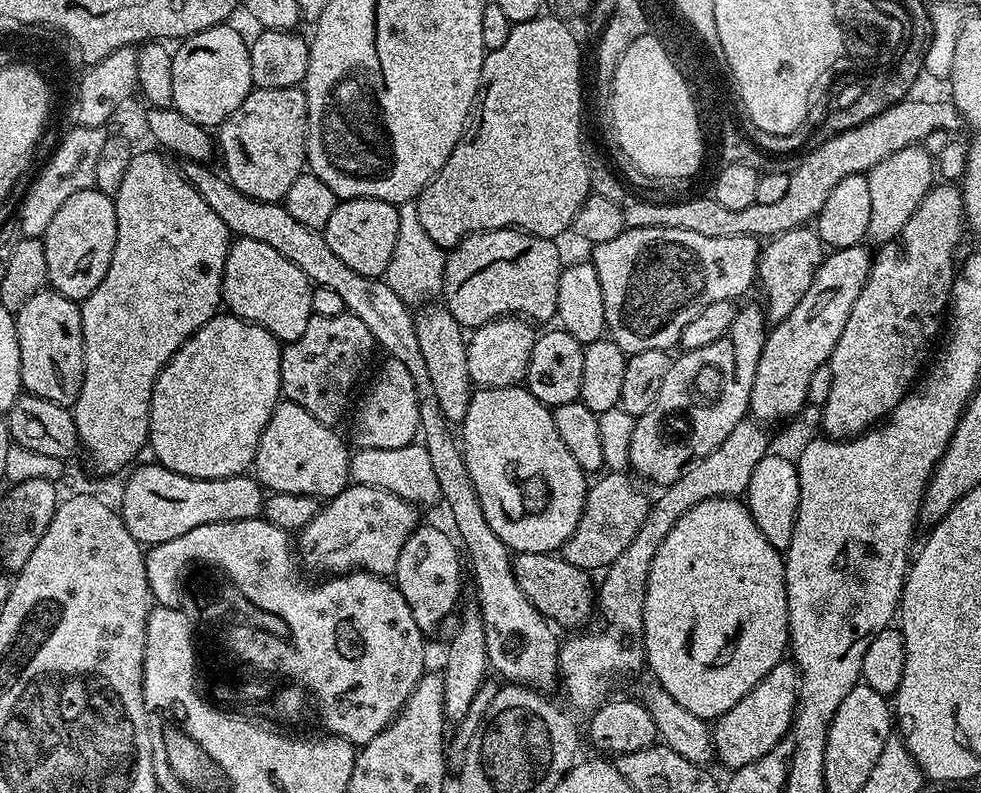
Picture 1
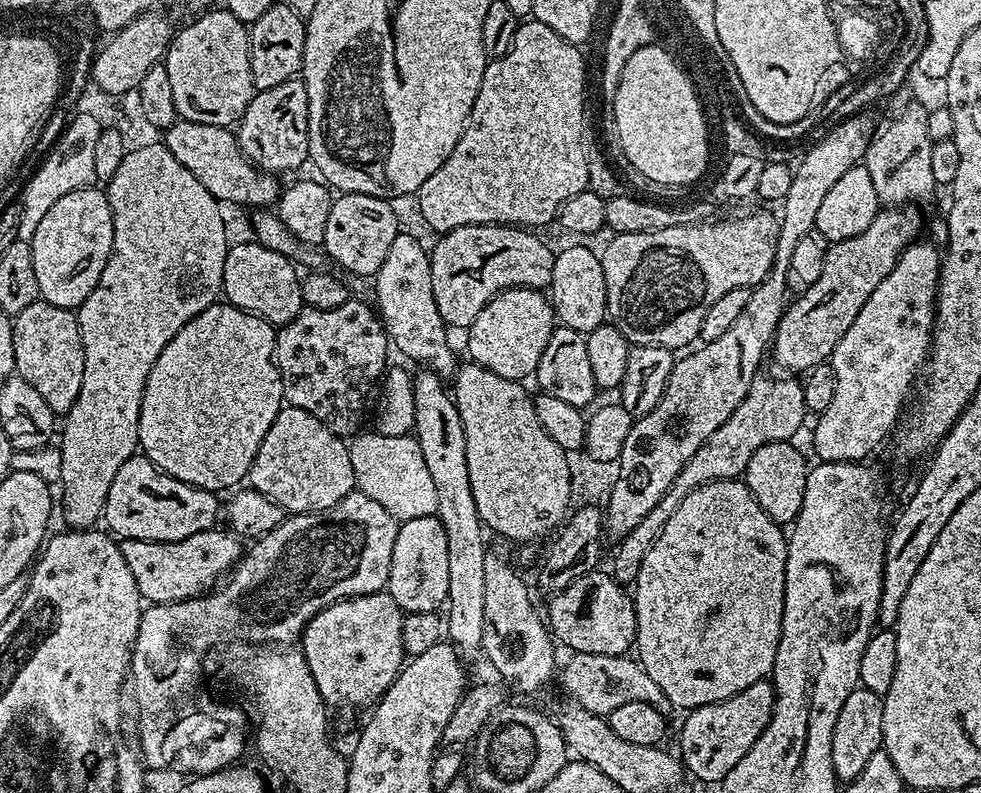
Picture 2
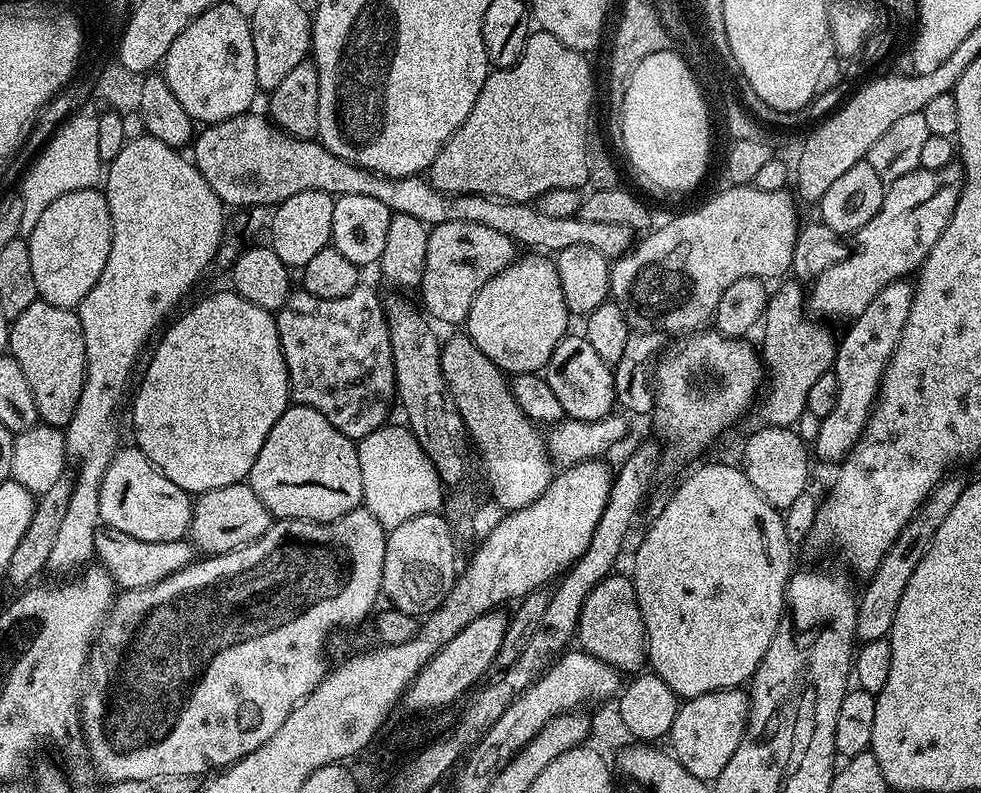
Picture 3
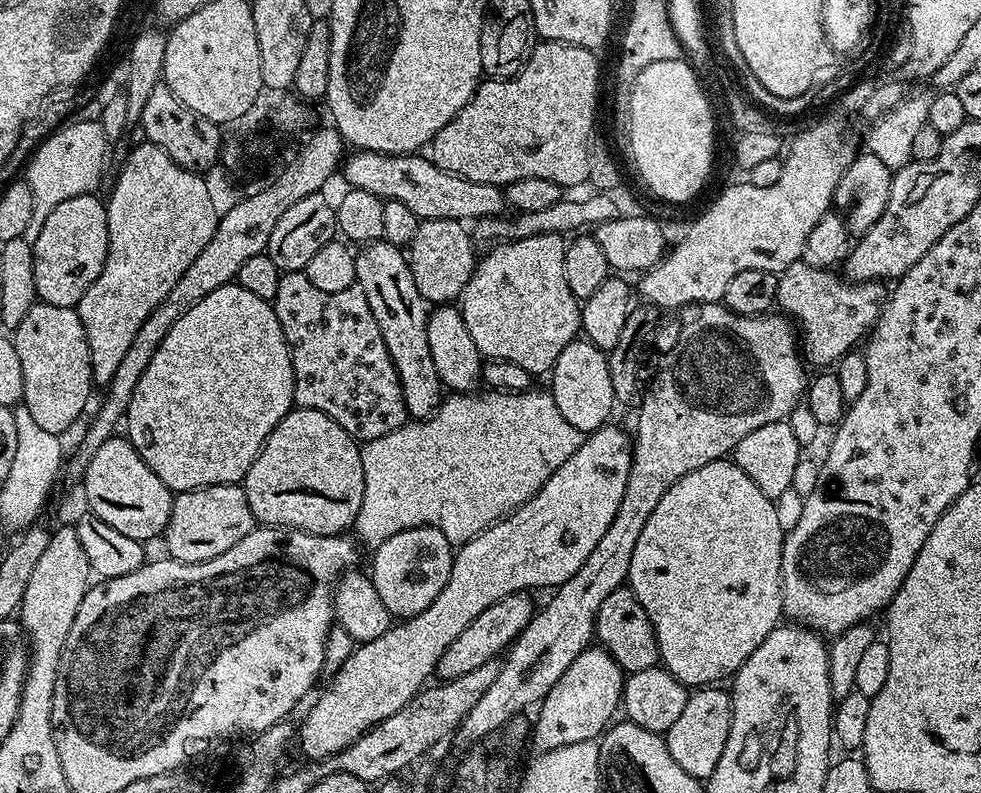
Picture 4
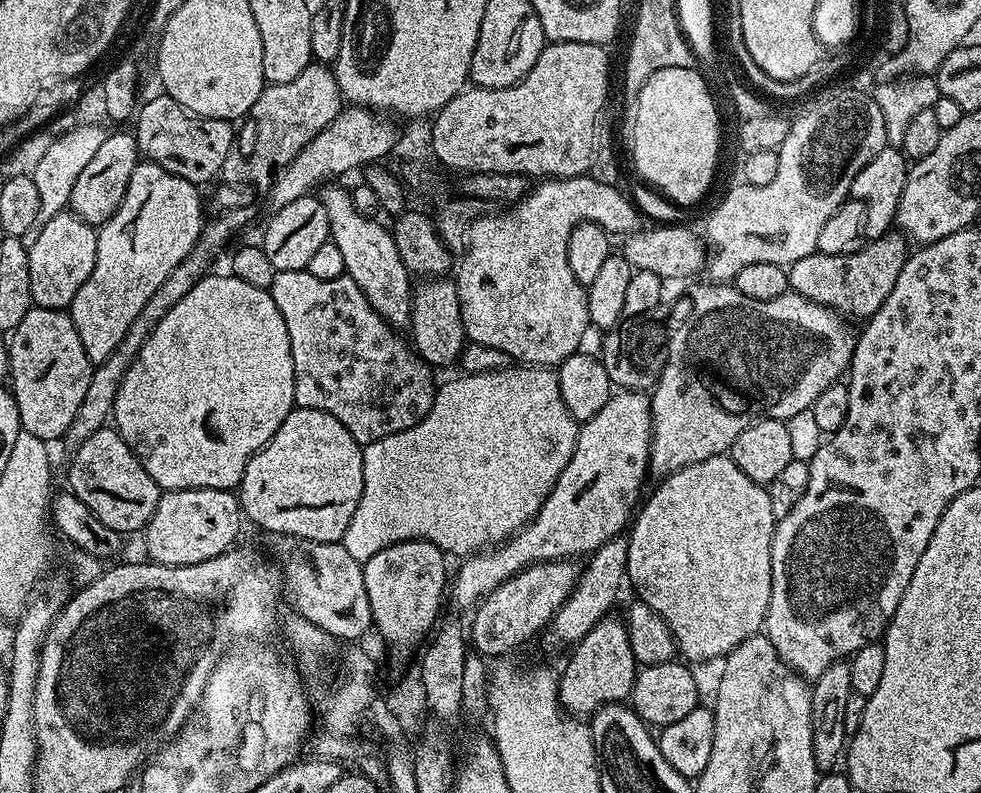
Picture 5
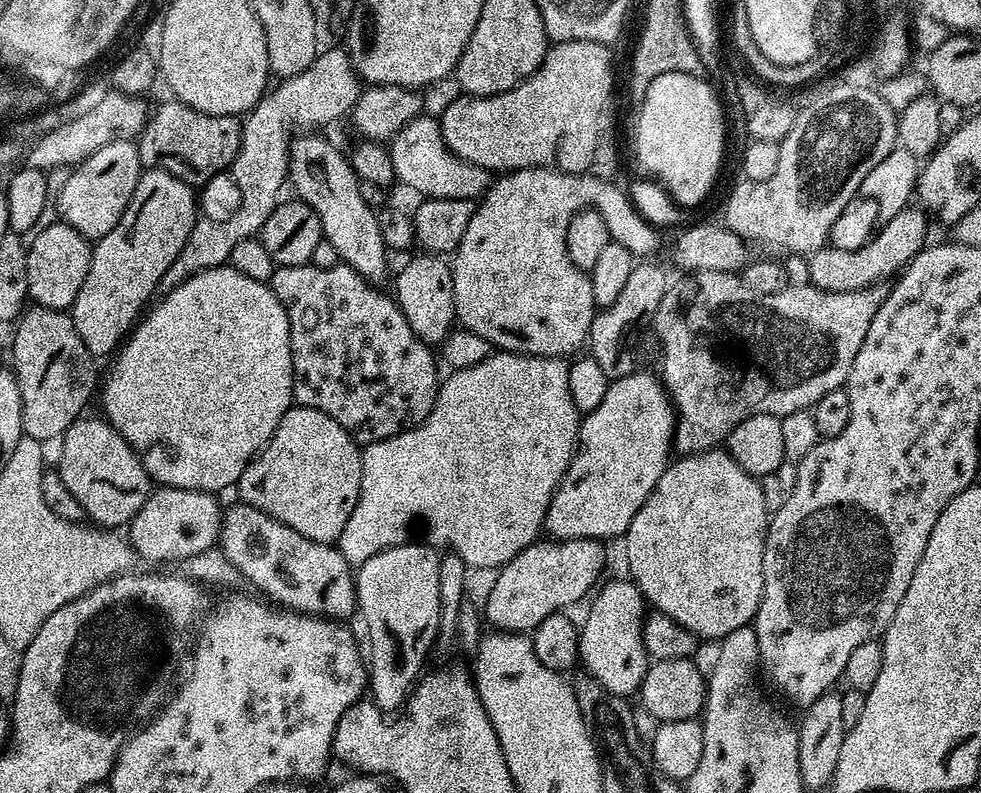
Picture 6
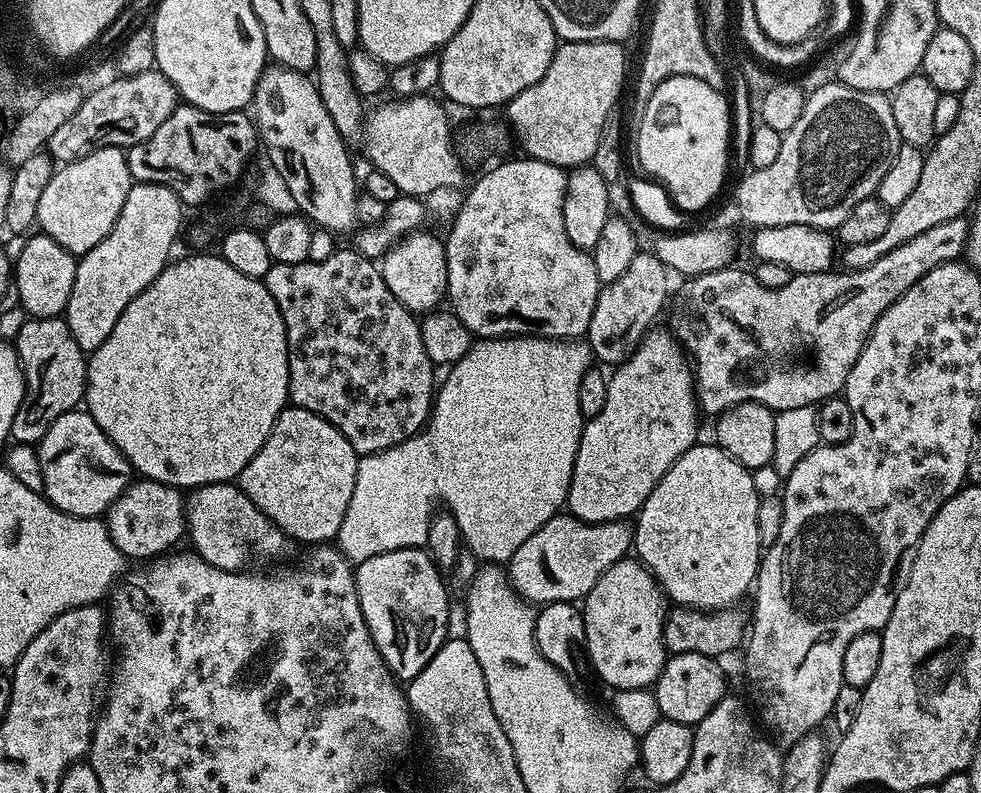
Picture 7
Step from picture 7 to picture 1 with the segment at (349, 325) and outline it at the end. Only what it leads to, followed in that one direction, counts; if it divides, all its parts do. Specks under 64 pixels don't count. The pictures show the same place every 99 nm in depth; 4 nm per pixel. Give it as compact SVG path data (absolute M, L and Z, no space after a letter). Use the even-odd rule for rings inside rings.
M345 310L337 316L314 314L310 322L306 322L302 338L289 340L280 349L280 391L283 399L289 404L302 406L302 410L318 418L318 422L339 425L339 420L349 415L356 379L363 374L372 356L372 348L374 341L366 322L354 313Z

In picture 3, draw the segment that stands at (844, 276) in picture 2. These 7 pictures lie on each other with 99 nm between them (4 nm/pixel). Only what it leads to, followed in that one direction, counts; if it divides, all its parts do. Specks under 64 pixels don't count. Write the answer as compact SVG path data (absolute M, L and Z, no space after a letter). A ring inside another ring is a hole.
M956 166L937 172L927 172L919 167L915 172L891 181L878 214L874 214L874 218L851 237L850 251L842 262L834 262L834 266L816 277L806 300L807 311L825 321L851 322L890 282L911 277L924 263L930 250L934 250L934 242L942 238L942 230L946 230L954 214L961 187L962 172Z

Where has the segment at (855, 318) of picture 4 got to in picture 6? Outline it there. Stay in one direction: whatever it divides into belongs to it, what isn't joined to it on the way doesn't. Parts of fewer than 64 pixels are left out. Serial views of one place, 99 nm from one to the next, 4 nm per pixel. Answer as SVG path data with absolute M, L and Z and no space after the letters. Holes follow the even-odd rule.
M909 206L903 208L894 218L883 221L878 231L862 250L838 250L825 246L811 253L808 260L807 279L815 288L831 292L853 292L887 281L887 276L895 277L908 267L909 262L925 247L928 236L928 220L923 208Z

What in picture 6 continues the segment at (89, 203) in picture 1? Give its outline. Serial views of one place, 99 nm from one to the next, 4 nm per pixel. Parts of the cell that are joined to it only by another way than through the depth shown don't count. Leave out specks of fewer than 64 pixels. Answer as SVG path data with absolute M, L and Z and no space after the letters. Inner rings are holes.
M63 222L45 223L32 238L32 244L30 240L27 245L26 258L26 286L29 301L42 308L71 309L74 298L78 298L78 290L90 266L92 248L89 241Z

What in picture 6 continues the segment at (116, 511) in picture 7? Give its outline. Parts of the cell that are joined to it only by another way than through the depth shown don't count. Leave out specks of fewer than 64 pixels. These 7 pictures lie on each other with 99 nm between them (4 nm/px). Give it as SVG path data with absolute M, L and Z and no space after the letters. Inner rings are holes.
M157 487L149 491L146 502L127 525L126 539L141 561L190 558L202 554L220 539L222 504L211 492L199 492L189 488Z

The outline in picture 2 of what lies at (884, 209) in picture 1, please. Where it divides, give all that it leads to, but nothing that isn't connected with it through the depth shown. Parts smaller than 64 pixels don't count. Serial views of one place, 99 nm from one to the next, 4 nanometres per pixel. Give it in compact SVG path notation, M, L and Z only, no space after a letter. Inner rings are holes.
M910 103L897 112L896 120L873 135L862 159L864 168L870 170L874 190L884 206L911 205L938 188L934 182L934 170L930 167L930 150L934 141L930 138L930 130L926 130L929 111Z

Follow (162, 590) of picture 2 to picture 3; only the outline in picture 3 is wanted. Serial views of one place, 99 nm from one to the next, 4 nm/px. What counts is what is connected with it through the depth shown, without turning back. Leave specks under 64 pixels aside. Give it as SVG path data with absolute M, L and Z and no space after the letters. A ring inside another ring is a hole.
M107 526L97 528L94 534L95 559L99 567L105 568L111 574L112 583L120 590L145 588L162 582L162 578L193 563L192 552L194 553L193 545L187 539L174 542L142 542L138 538L130 538L130 534L122 534L122 530Z

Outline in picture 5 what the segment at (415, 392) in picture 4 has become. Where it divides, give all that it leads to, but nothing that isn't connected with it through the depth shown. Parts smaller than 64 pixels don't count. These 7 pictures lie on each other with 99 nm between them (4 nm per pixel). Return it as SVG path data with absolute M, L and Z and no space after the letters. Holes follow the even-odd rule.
M346 187L328 188L319 193L318 198L326 208L328 234L336 243L342 258L346 261L345 273L351 280L358 282L362 294L370 302L370 306L387 324L397 330L404 330L412 323L413 281L410 279L408 267L398 254L398 246L394 242L391 231L379 224L379 219L363 216L354 206L352 193Z

